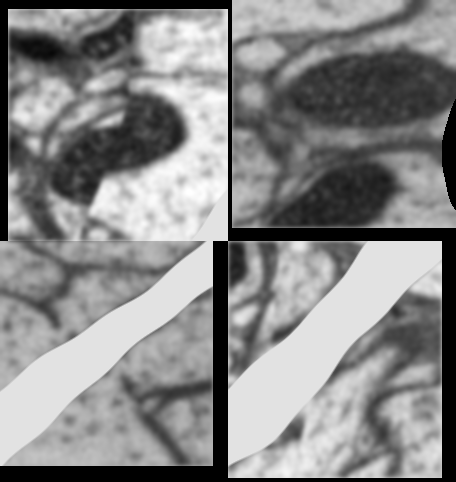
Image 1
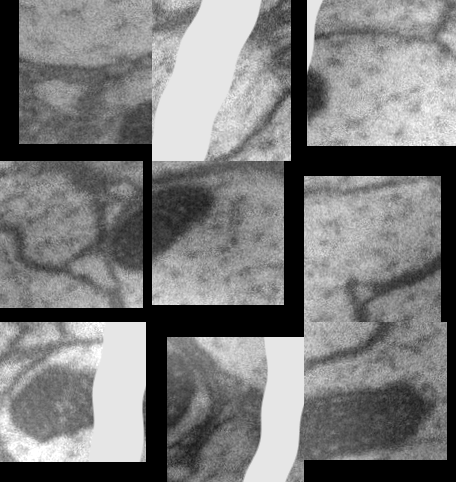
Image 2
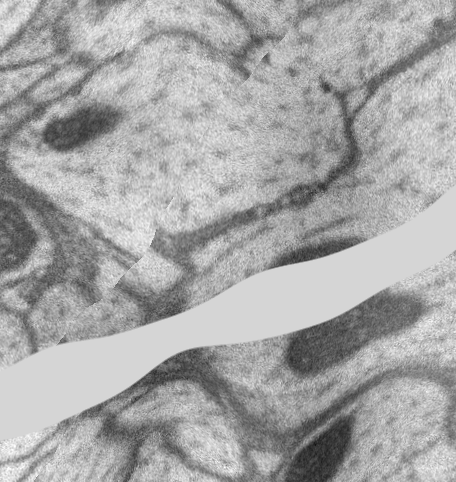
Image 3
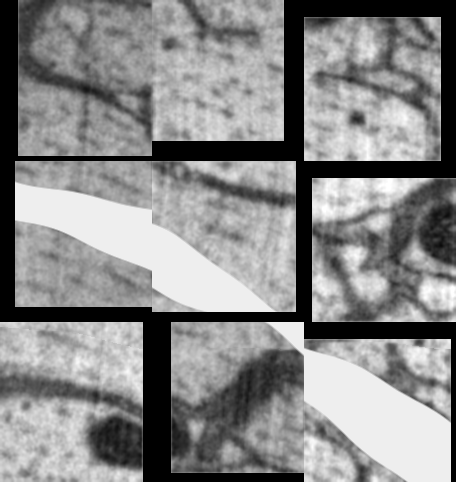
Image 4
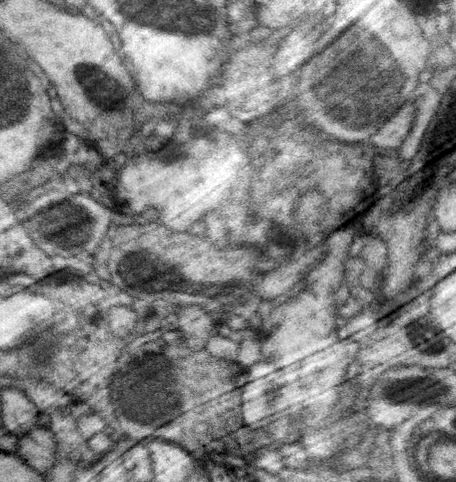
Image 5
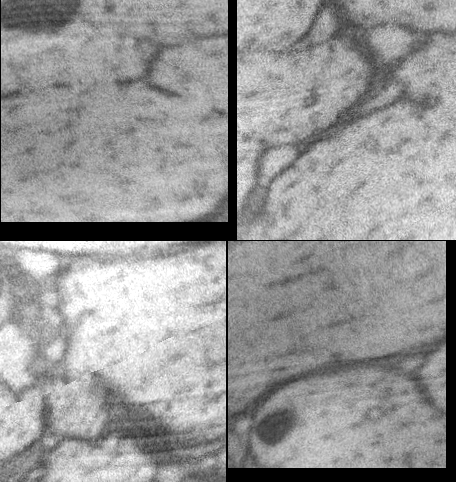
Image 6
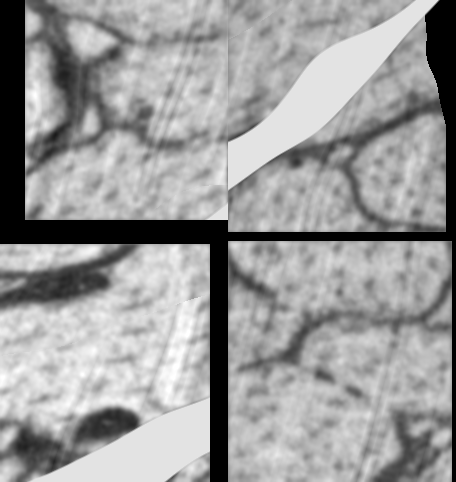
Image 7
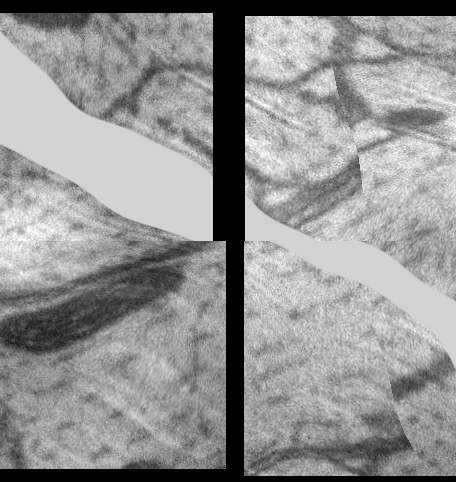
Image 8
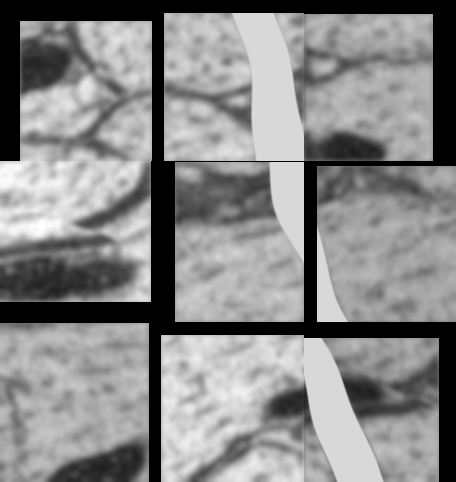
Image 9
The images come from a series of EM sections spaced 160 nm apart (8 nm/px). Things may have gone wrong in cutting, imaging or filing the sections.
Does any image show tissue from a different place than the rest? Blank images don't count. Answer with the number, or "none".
5

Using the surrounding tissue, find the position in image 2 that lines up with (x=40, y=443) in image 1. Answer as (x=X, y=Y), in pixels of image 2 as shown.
(x=448, y=132)

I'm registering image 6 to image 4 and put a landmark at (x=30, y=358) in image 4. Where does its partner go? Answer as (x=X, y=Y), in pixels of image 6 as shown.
(x=383, y=325)

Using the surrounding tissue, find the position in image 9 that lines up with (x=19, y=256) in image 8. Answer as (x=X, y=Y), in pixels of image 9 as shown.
(x=13, y=192)

